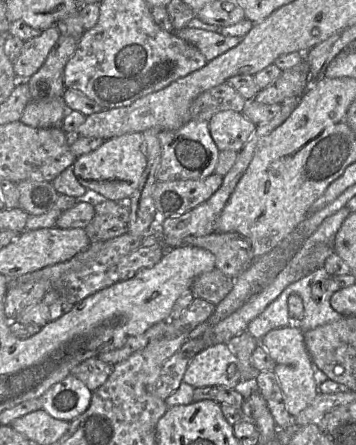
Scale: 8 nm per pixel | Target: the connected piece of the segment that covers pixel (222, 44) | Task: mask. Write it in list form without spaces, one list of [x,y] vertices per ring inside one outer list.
[[[189,26],[176,31],[175,34],[199,49],[207,61],[237,46],[242,40],[242,37],[225,37],[217,32]]]

